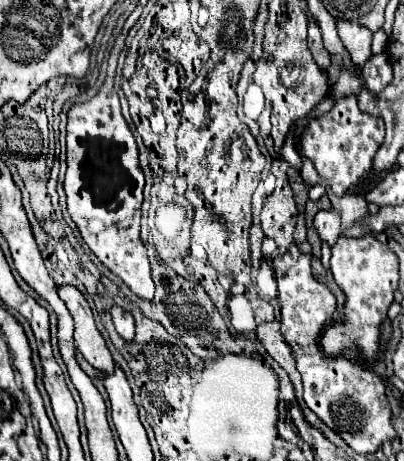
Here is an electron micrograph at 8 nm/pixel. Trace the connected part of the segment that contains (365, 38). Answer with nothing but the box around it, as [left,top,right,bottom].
[337,22,373,66]

